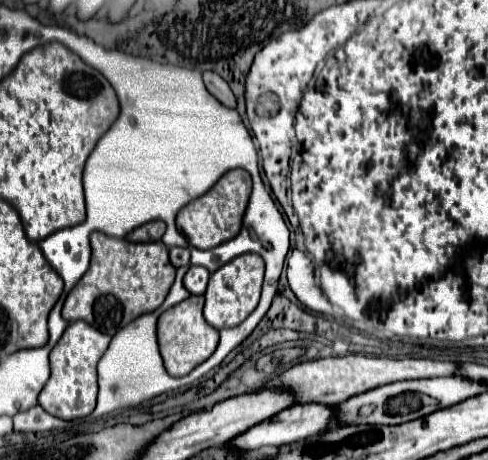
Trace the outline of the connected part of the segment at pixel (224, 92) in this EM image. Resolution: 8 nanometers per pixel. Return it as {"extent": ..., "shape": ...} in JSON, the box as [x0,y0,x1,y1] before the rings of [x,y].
{"extent":[202,71,236,107],"shape":[[[208,71],[208,73],[202,73],[202,77],[204,77],[206,89],[208,89],[216,99],[220,99],[222,105],[226,105],[226,107],[236,107],[236,99],[234,99],[230,87],[226,87],[226,81],[224,81],[218,73],[210,73],[210,71]]]}

